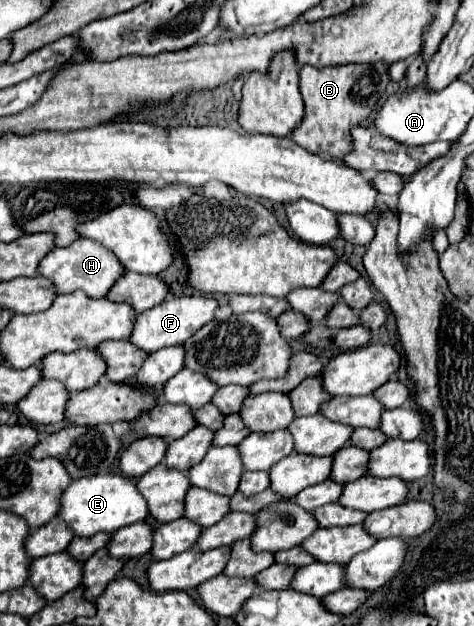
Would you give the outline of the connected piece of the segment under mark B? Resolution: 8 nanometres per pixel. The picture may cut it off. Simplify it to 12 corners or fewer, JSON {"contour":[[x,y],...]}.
{"contour":[[385,61],[299,69],[305,115],[293,139],[351,151],[391,77]]}

